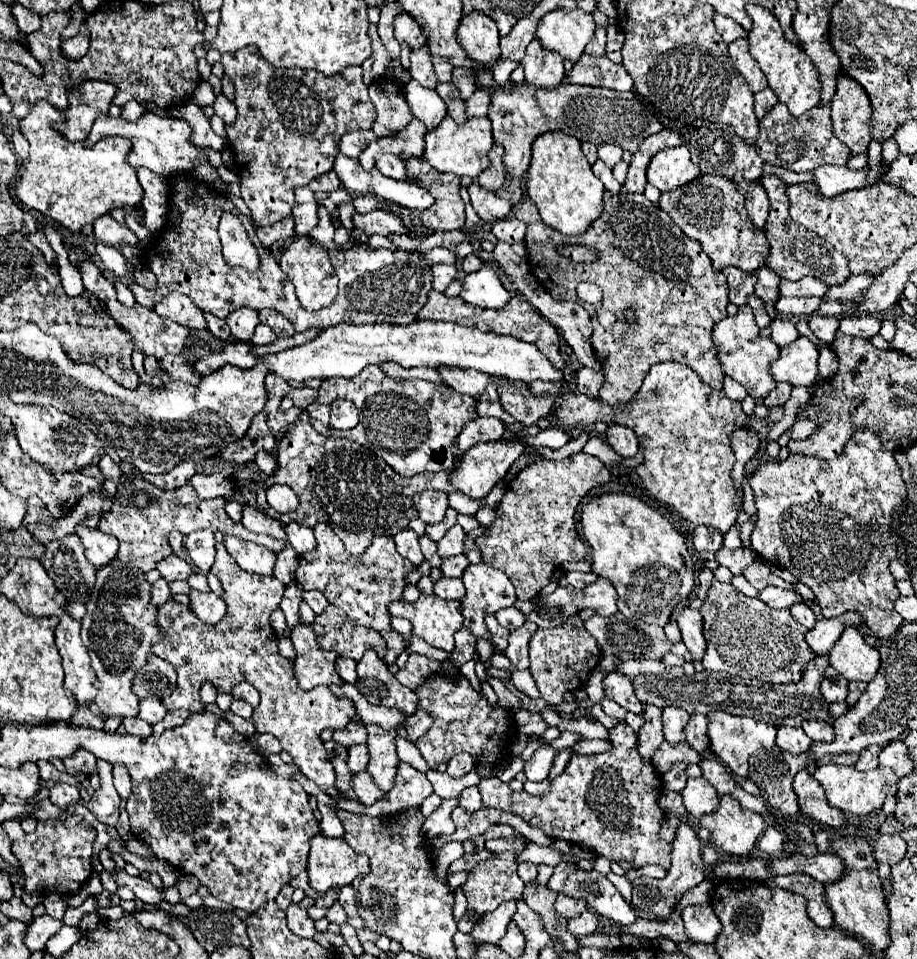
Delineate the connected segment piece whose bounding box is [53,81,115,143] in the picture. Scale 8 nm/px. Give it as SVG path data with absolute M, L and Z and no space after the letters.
M83 81L71 87L67 97L69 107L63 111L65 121L53 125L53 129L59 129L59 133L73 143L85 141L93 121L99 115L107 115L111 99L115 97L115 85L105 81Z

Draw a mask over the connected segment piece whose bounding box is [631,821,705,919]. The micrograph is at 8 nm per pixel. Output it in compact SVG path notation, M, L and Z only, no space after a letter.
M683 821L677 829L675 841L673 841L673 853L671 853L671 867L667 871L665 879L649 879L649 877L637 877L633 885L633 905L639 909L647 909L663 919L669 919L673 907L679 903L681 895L687 889L697 887L705 879L705 865L701 859L701 841L697 833Z

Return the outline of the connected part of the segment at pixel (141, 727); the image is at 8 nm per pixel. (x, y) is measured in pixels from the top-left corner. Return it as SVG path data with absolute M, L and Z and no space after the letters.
M135 717L135 719L125 719L123 725L125 725L125 731L127 731L129 735L141 735L141 737L151 735L151 725L147 725L145 721L141 721L139 717Z

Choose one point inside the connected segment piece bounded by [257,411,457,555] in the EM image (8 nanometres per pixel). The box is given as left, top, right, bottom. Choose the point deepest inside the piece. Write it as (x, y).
(338, 482)

